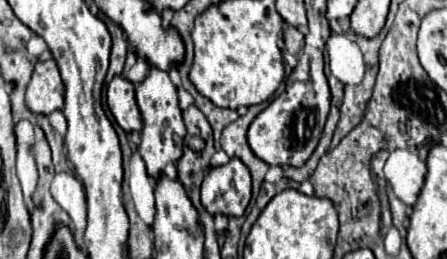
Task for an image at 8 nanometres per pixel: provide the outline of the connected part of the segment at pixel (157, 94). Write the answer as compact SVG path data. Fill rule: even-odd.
M151 68L147 78L137 88L137 106L143 116L143 130L141 130L141 142L139 142L139 154L147 166L147 174L151 178L159 178L167 164L175 164L181 158L181 144L185 138L185 124L181 118L181 108L177 102L177 88L169 80L169 74Z

